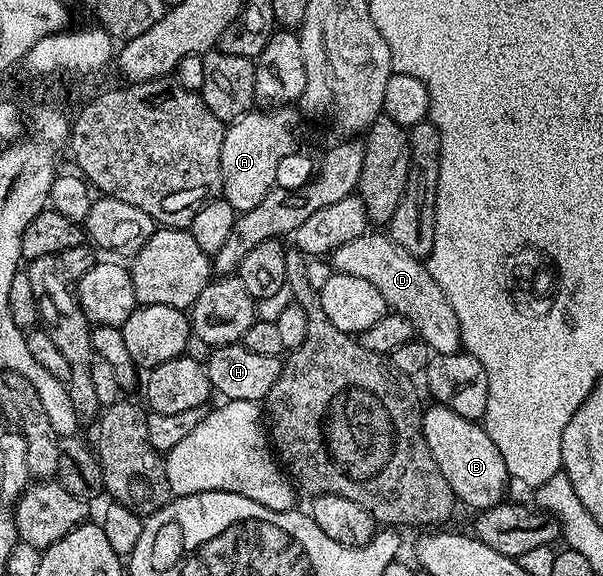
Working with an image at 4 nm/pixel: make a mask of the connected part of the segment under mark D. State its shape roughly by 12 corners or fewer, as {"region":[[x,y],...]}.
{"region":[[368,233],[331,252],[434,354],[460,354],[457,313],[426,262]]}

